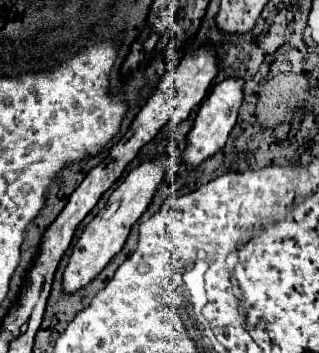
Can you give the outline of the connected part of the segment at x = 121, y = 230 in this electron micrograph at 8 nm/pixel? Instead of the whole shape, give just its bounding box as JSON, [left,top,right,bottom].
[63,153,180,294]

